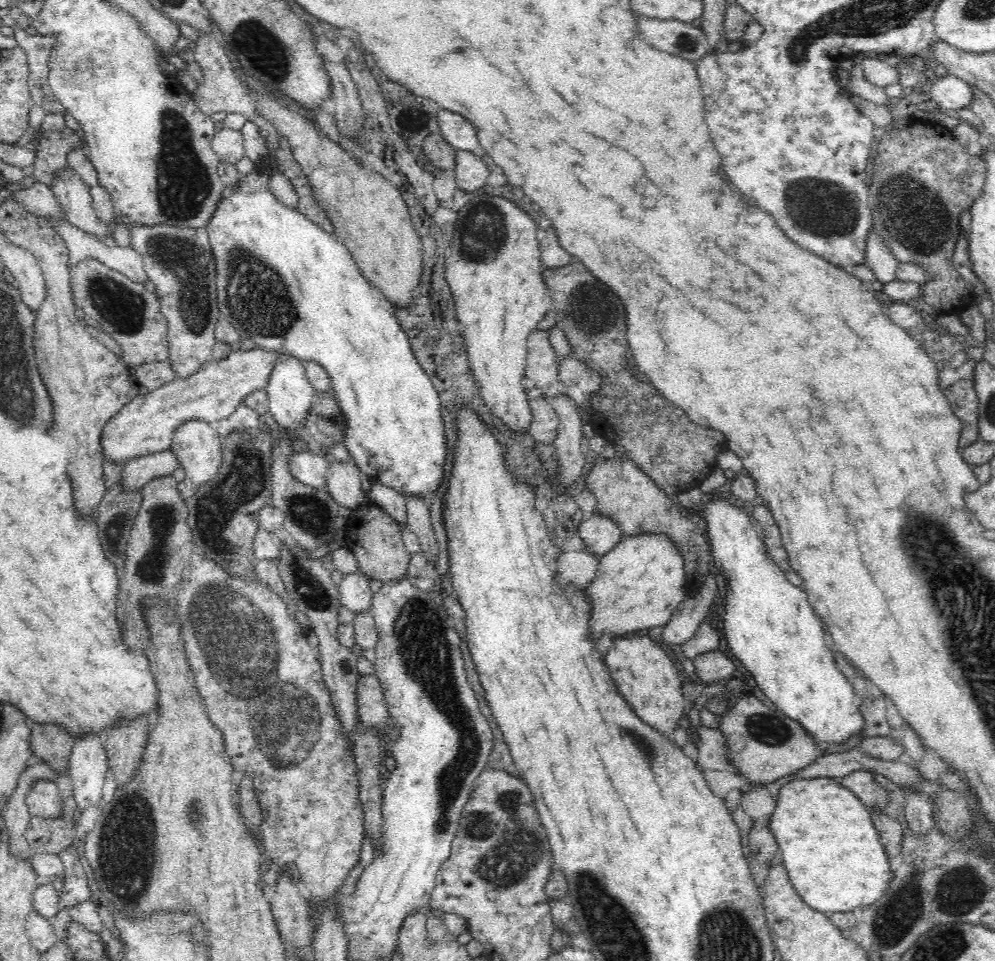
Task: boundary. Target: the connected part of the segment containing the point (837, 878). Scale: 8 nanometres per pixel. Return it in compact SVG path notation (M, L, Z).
M810 778L810 779L793 779L792 782L784 785L779 790L777 798L777 807L774 814L771 816L769 822L770 830L776 837L776 842L780 846L780 852L782 852L782 858L784 858L784 866L786 866L787 874L791 880L791 884L798 890L798 894L803 898L803 901L810 906L811 909L818 910L822 913L834 913L842 911L859 911L860 909L874 904L882 895L888 890L889 882L894 876L894 871L888 858L886 849L883 848L881 842L879 842L879 832L875 827L874 821L871 817L871 811L861 801L861 798L856 796L855 792L852 792L849 788L846 788L842 784L838 784L830 778Z

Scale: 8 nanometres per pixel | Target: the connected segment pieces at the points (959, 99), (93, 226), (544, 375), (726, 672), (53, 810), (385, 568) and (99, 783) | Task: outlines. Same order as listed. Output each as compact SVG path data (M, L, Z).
M946 75L931 86L929 101L943 108L959 110L968 107L973 99L973 88L954 75Z
M64 166L58 170L57 174L54 174L53 182L50 182L48 187L58 199L60 209L68 222L86 232L95 234L106 243L113 243L113 238L108 235L110 231L108 231L107 224L98 219L92 206L91 187L80 178L75 170Z
M536 329L527 338L527 363L525 376L534 381L543 394L554 397L563 391L559 378L559 364L556 352L550 342L548 330Z
M719 648L708 650L696 656L693 660L695 673L700 682L724 682L734 674L736 665L732 659L722 653Z
M35 782L27 794L27 807L31 817L55 819L62 817L64 797L55 782Z
M366 502L344 517L345 546L355 554L362 574L371 579L395 581L406 576L412 554L406 551L401 540L399 523L376 506Z
M94 736L73 740L68 774L72 779L73 797L80 810L86 810L102 799L102 788L109 768L104 742Z

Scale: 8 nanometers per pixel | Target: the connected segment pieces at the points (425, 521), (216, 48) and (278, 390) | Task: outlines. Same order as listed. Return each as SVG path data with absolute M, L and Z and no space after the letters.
M410 494L406 500L407 525L418 535L423 554L431 567L438 554L438 544L430 520L429 507L424 502L424 498L418 497L417 494Z
M201 33L196 40L194 50L195 62L203 70L204 83L191 93L192 99L198 110L208 117L216 113L236 113L243 114L245 117L254 116L256 108L251 98L245 92L244 82L240 80L238 71L232 68L230 55L224 43L216 41L210 33Z
M280 355L282 355L282 358L277 360L265 388L269 412L276 424L286 432L288 438L292 439L292 441L308 440L305 424L310 407L318 394L316 394L307 377L304 364L302 365L300 361L289 355Z

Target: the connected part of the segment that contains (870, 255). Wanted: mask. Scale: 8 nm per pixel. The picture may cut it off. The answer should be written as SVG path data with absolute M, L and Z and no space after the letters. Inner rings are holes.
M873 229L866 238L863 263L872 269L875 278L882 283L897 279L895 274L900 262L887 247L884 239Z

